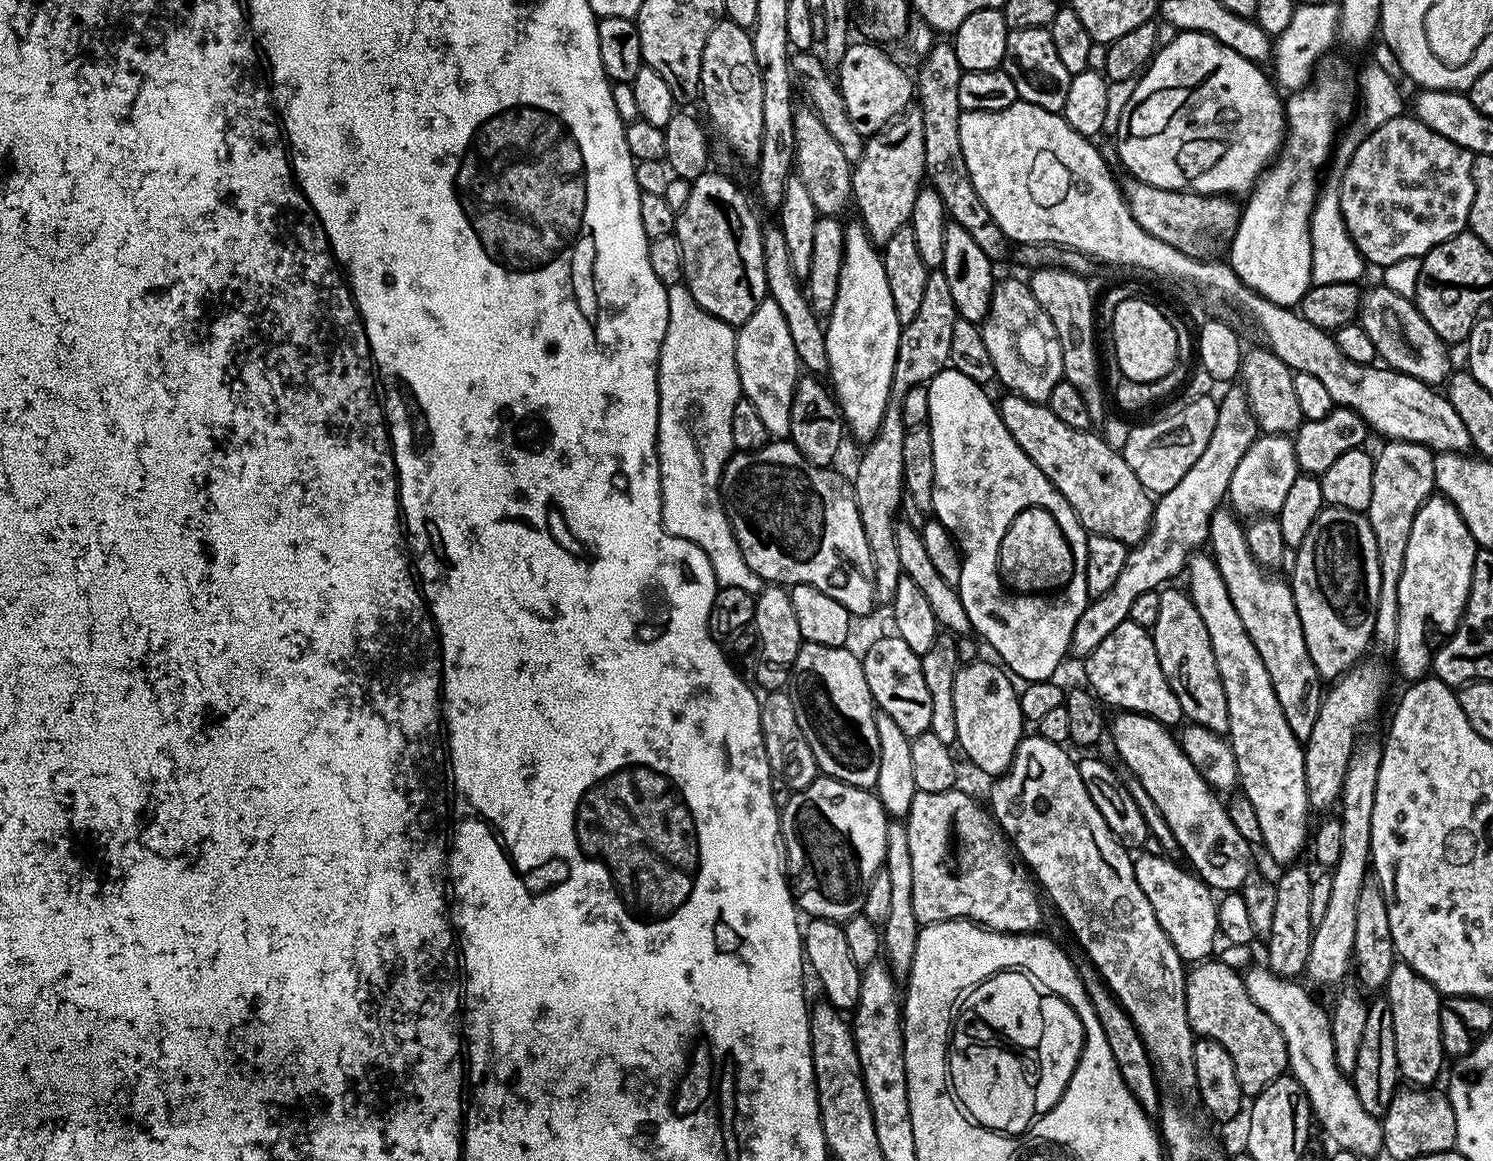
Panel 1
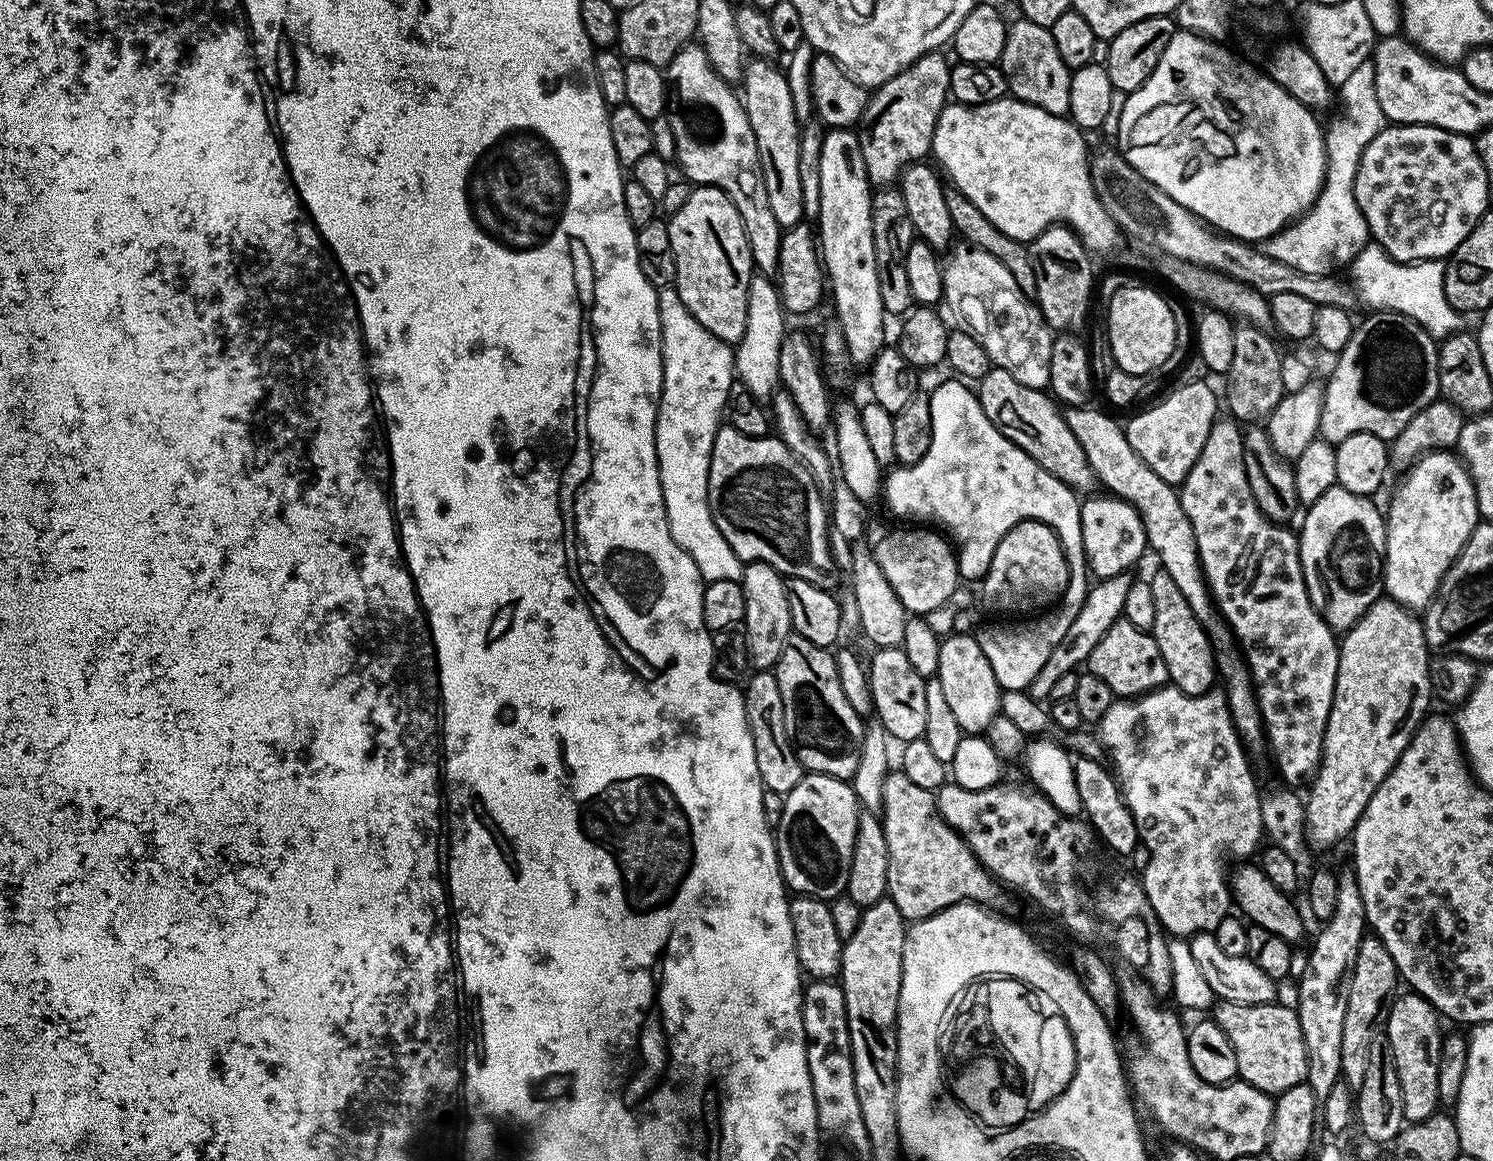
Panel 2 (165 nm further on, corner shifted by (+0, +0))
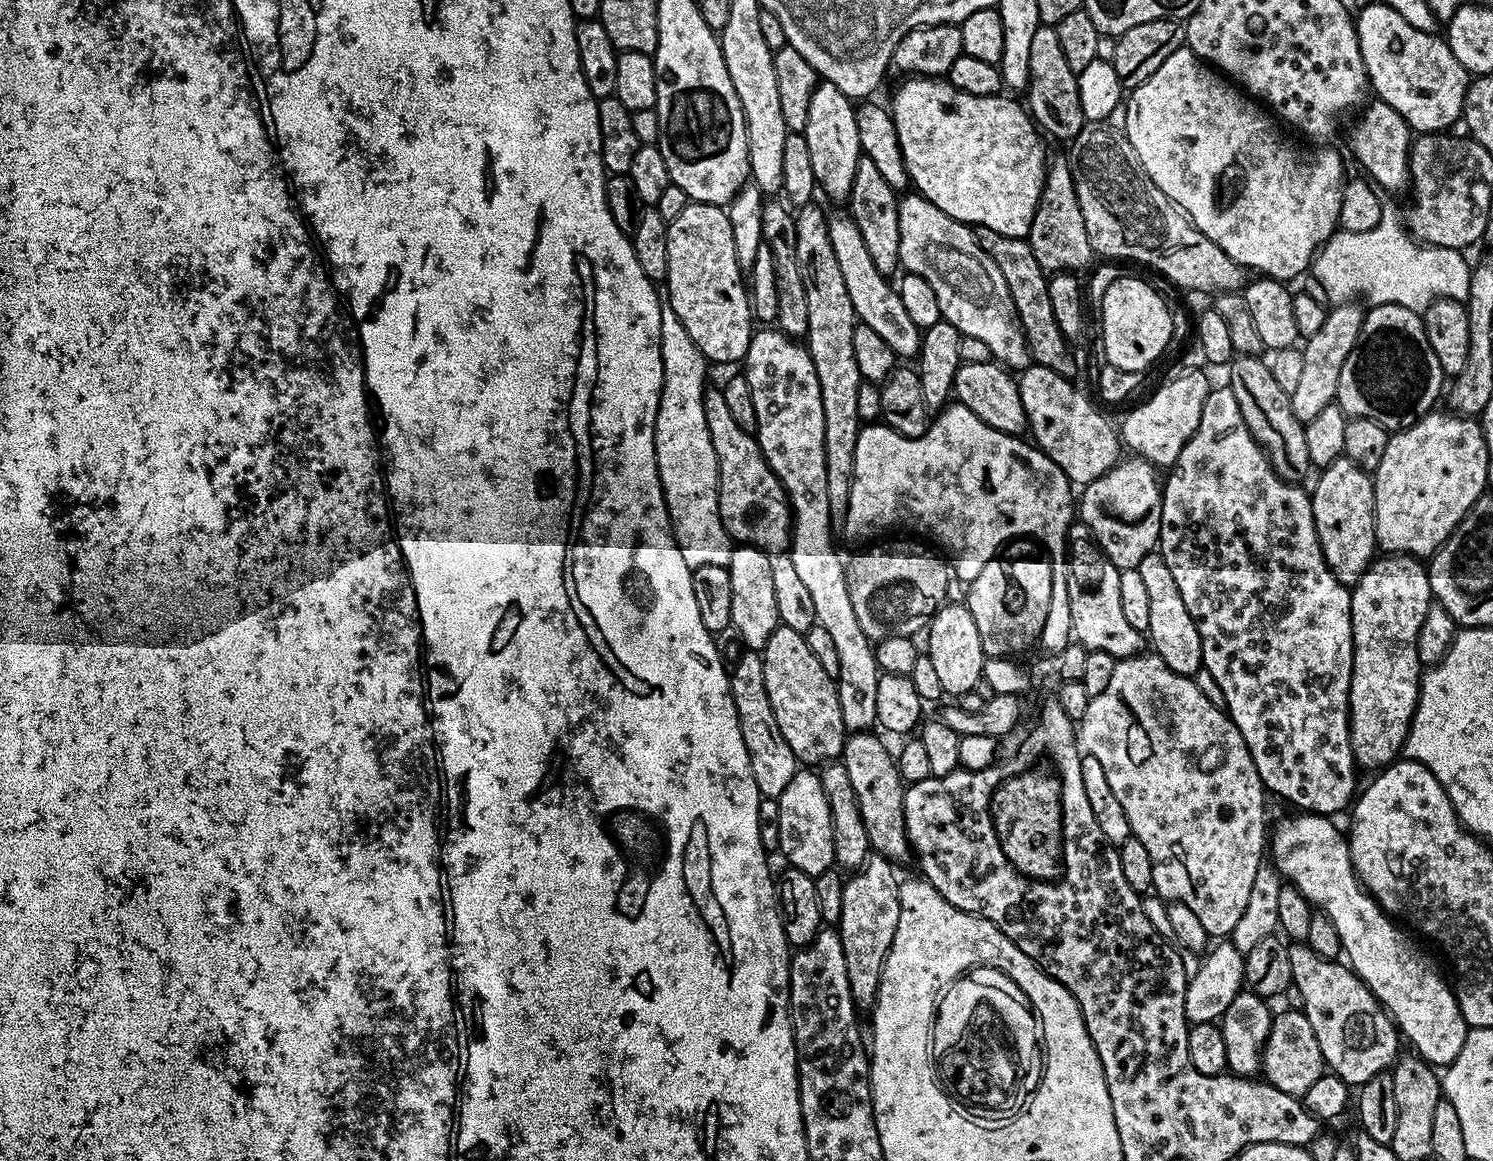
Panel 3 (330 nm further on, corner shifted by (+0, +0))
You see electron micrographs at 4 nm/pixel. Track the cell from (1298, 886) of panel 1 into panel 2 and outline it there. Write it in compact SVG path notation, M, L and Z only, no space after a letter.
M1375 600L1370 610L1366 610L1360 621L1343 633L1339 641L1334 702L1326 722L1320 769L1316 771L1303 801L1305 834L1313 849L1332 848L1339 840L1347 841L1351 837L1362 810L1366 810L1366 802L1374 798L1374 790L1378 790L1380 783L1390 774L1424 717L1429 715L1428 700L1433 699L1428 677L1430 649L1424 637L1423 623L1412 616L1415 615L1396 600Z

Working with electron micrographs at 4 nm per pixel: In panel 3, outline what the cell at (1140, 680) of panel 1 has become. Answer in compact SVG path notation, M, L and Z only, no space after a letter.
M1083 522L1068 525L1071 539L1066 544L1066 594L1070 598L1072 640L1088 652L1105 652L1117 661L1139 656L1143 649L1140 647L1146 644L1146 640L1138 630L1134 630L1134 626L1130 626L1130 622L1126 622L1122 614L1118 591L1121 569L1108 560L1108 555L1088 535L1088 527Z

